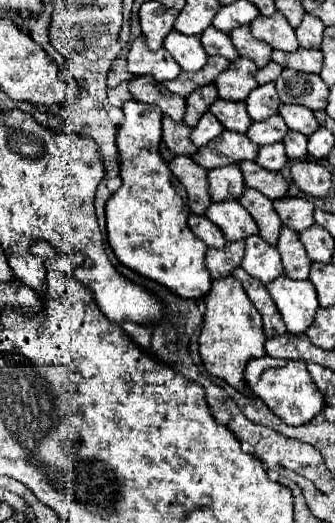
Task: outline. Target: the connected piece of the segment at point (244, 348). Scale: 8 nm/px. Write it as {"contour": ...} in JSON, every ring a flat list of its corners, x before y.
{"contour":[[231,274,213,280,211,290,205,294,203,302,205,302,205,314,203,314,203,326,199,336,199,354,203,366,209,374,225,380,237,390,243,390,247,388,243,378,247,360,265,354,263,348,265,332,261,326,261,316,257,314,257,310,253,310,249,296,245,294,245,290,241,290,241,284]]}

